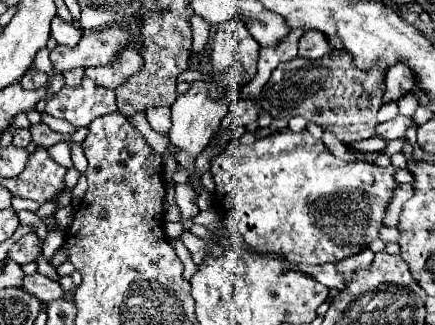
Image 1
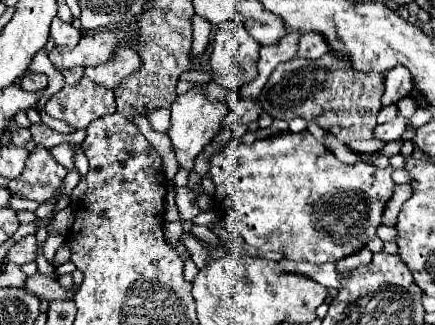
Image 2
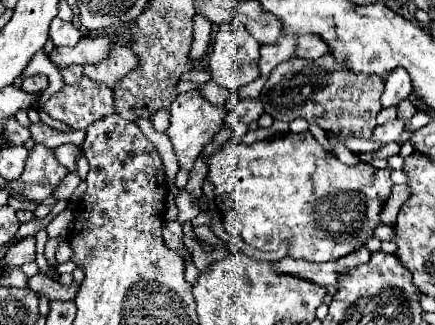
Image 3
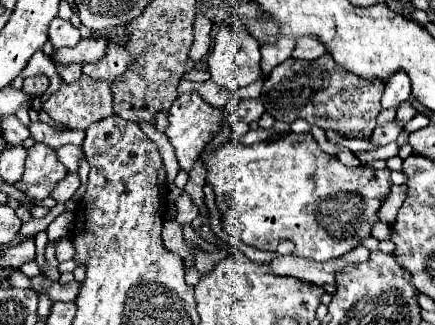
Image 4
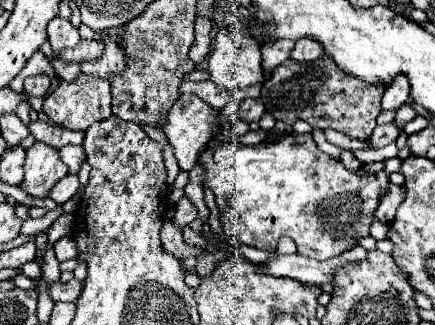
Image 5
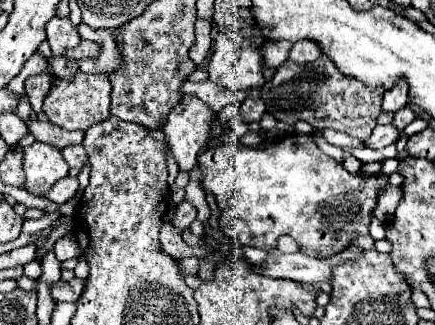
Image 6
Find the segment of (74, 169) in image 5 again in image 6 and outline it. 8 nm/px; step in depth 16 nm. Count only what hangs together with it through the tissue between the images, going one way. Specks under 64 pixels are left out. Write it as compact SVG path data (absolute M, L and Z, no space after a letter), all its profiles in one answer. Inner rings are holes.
M68 146L62 150L66 160L72 160L72 168L68 170L68 176L78 176L80 170L88 164L88 152L82 146Z

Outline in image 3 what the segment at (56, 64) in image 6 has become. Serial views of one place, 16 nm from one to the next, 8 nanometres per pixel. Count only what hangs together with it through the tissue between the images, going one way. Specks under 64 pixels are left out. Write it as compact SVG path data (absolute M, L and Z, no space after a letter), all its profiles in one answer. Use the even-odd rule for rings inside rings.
M74 66L74 68L58 68L58 72L62 74L66 84L76 84L82 76L82 66Z

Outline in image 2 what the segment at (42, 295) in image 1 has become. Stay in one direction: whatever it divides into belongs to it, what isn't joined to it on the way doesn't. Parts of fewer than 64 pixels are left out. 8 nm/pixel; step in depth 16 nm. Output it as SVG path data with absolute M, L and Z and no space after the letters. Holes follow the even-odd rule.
M34 274L30 278L26 278L26 290L34 292L38 298L46 298L46 300L72 300L76 294L76 284L68 290L62 288L58 284L58 280L52 280L44 274Z

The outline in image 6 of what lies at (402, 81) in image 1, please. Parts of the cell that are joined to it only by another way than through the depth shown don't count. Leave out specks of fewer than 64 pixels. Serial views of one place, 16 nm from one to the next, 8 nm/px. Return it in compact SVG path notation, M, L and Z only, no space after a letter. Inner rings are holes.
M396 84L396 88L392 88L392 92L384 94L384 102L382 102L382 110L384 112L398 112L400 108L404 108L408 104L408 88L404 88L404 84Z

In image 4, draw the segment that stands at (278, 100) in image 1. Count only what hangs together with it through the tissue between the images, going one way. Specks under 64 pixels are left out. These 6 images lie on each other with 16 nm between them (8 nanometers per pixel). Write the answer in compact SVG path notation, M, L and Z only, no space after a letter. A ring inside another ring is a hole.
M324 54L308 64L300 64L300 60L290 58L276 66L262 86L260 100L264 102L266 112L276 120L292 124L294 120L302 118L322 130L332 128L350 138L368 138L376 126L382 92L382 84L368 84L358 76L348 76L348 72L344 72L328 54Z

